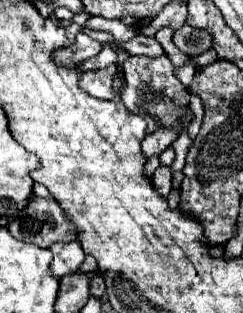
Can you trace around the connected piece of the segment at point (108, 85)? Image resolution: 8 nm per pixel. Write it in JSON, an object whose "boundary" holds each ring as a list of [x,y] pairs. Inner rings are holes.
{"boundary":[[[106,66],[106,70],[96,70],[96,72],[84,72],[80,78],[80,88],[88,92],[90,96],[96,96],[100,100],[114,100],[114,78],[124,76],[122,66]]]}

